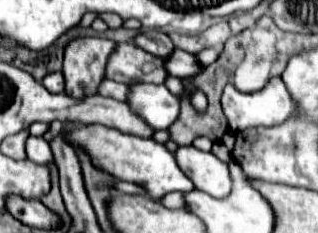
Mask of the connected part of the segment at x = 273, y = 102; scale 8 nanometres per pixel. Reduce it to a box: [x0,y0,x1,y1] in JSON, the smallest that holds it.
[222,77,300,133]

